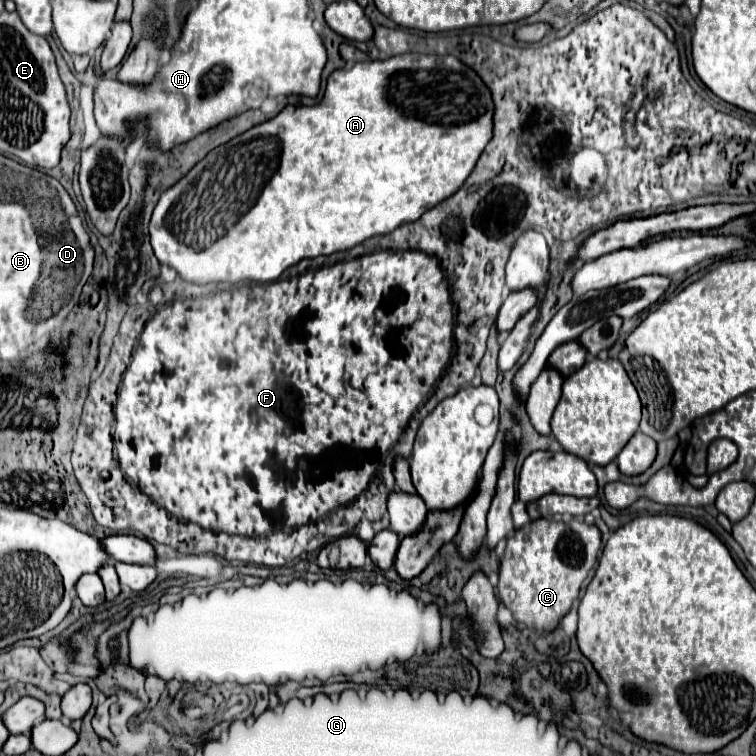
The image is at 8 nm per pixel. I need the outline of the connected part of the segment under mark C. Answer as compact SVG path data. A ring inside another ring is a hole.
M554 519L526 523L508 537L498 569L500 599L514 613L518 623L524 623L528 629L552 631L578 597L582 581L596 563L598 549L600 529L596 525L578 519L572 519L570 523Z

